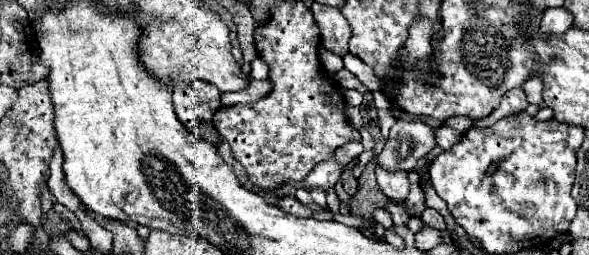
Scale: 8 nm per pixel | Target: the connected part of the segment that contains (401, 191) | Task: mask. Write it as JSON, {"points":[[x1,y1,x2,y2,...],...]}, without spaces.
{"points":[[377,165,375,169,376,180,380,190,394,202,404,202,404,198,408,196,408,188,410,188,410,182,408,182,408,172,388,172,384,170,382,166]]}

